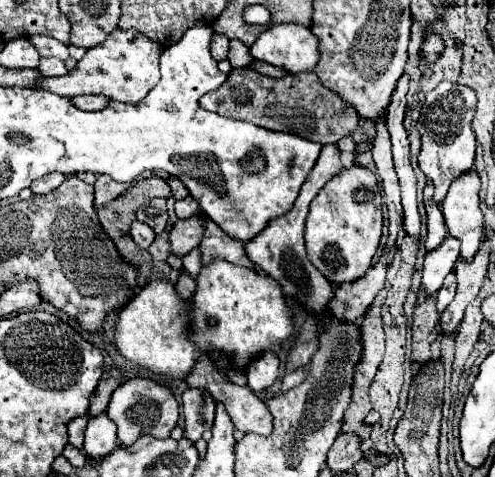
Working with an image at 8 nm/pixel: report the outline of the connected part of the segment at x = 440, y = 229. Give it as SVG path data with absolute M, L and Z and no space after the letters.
M433 185L425 187L423 193L425 209L427 209L427 241L425 247L427 251L439 247L445 239L445 217L441 217L441 205L433 201Z

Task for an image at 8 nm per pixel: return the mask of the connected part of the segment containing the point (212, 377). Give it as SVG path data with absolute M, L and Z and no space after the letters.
M205 355L201 357L201 363L195 367L195 371L189 375L187 387L205 389L205 391L209 391L213 401L223 403L235 429L239 429L243 433L257 433L257 435L269 435L273 431L273 415L269 413L269 407L265 405L265 401L259 399L249 387L239 387L239 385L231 383L229 377L225 373L219 373L219 369L213 363L209 363L209 359Z

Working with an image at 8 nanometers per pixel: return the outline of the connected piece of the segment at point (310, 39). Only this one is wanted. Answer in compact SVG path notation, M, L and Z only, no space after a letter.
M295 23L273 25L249 49L255 60L285 67L289 73L313 71L319 55L317 37Z

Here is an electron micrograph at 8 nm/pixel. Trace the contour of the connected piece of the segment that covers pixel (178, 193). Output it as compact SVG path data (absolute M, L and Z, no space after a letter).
M155 171L155 175L157 175L157 177L161 177L161 179L165 179L165 181L169 183L169 187L171 187L171 191L173 191L173 197L175 197L175 199L183 199L183 197L187 197L187 195L189 195L187 187L185 187L177 177L173 177L173 175L165 173L165 171Z

